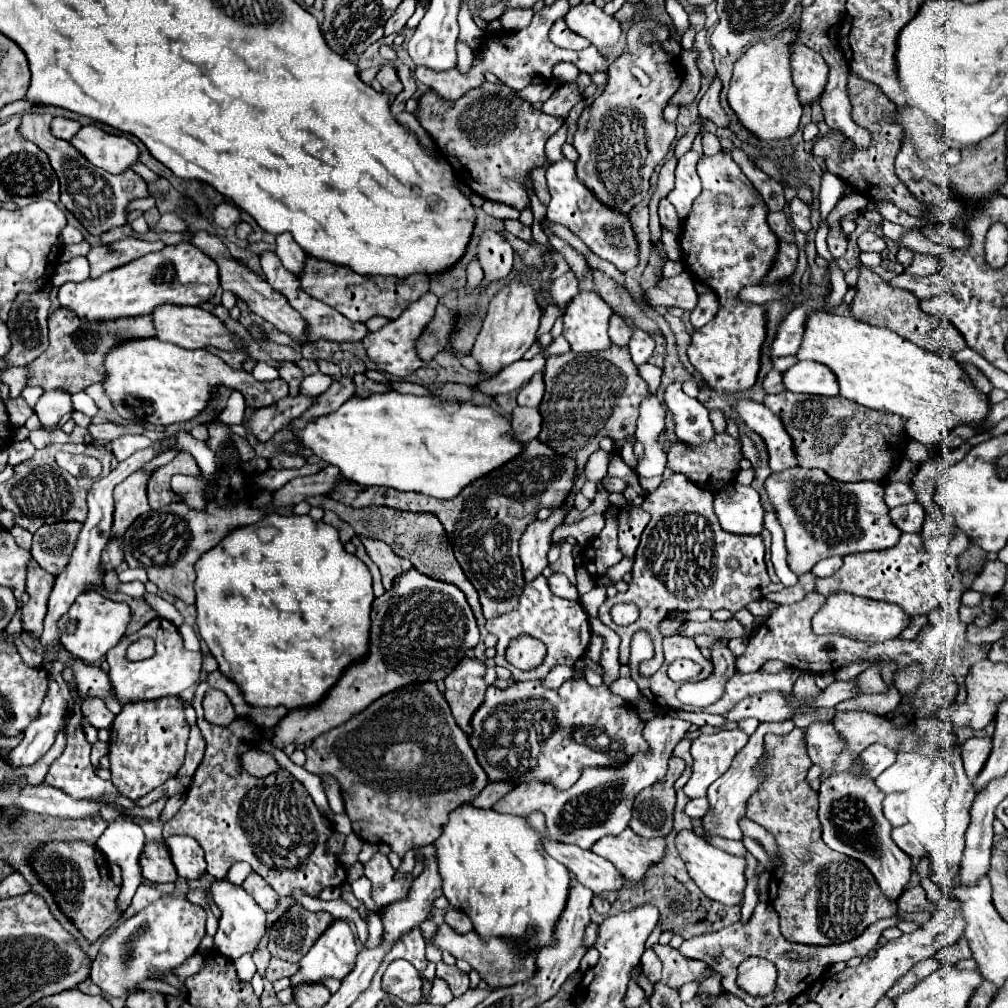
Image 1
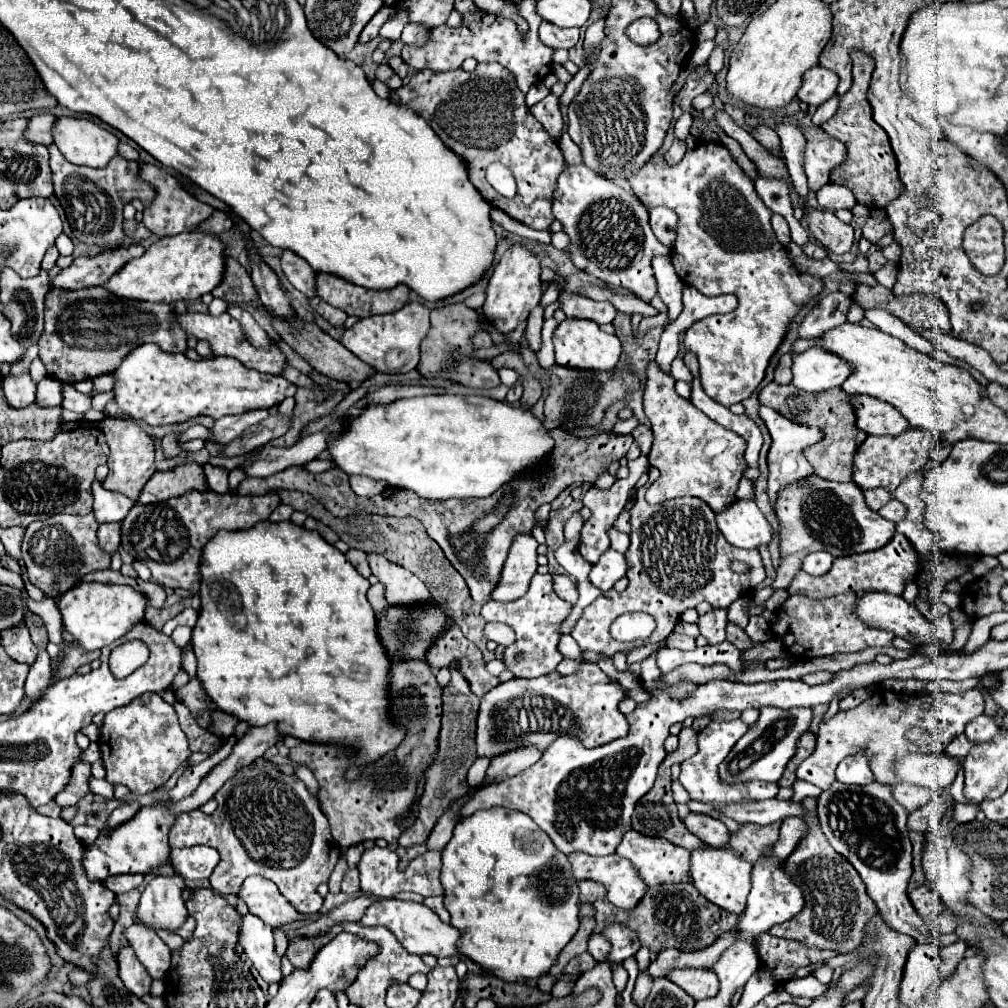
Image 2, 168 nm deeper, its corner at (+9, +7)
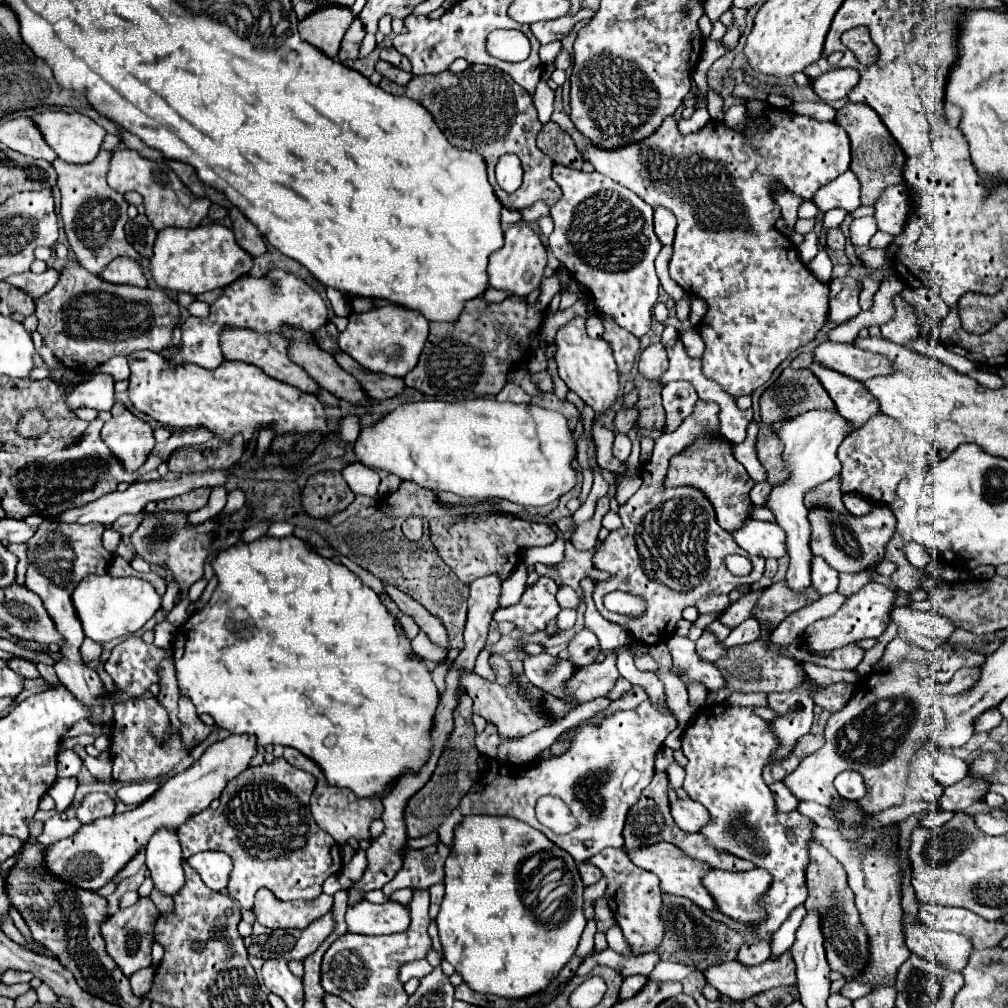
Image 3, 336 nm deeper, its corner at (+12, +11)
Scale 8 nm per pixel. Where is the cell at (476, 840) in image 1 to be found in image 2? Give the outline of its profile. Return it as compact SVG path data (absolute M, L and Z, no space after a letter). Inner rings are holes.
M489 808L459 820L451 842L443 848L441 884L451 924L461 932L459 950L507 982L537 978L549 972L563 946L579 928L579 888L577 880L573 884L567 856L551 844L531 816L519 810Z

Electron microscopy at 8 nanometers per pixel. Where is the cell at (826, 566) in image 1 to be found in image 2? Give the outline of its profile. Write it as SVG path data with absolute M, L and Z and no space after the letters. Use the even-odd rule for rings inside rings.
M811 552L805 560L803 560L803 570L807 574L813 574L813 576L821 576L825 572L831 570L831 564L833 564L833 556L829 552Z

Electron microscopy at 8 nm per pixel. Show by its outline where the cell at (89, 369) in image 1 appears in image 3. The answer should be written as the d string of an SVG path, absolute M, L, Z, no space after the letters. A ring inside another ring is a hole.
M72 260L62 268L56 286L36 300L36 316L40 322L38 332L58 362L66 368L76 368L76 372L90 372L108 362L112 356L128 356L136 350L162 352L172 340L174 326L180 322L180 308L172 298L166 296L164 290L110 284L106 280L100 280L100 276L92 276L76 260Z

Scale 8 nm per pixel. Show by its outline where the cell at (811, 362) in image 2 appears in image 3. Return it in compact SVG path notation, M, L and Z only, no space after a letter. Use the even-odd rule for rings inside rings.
M836 342L820 344L814 350L814 362L820 362L860 382L874 376L890 376L894 370L892 368L894 364L882 354L856 348L854 344L836 344Z

